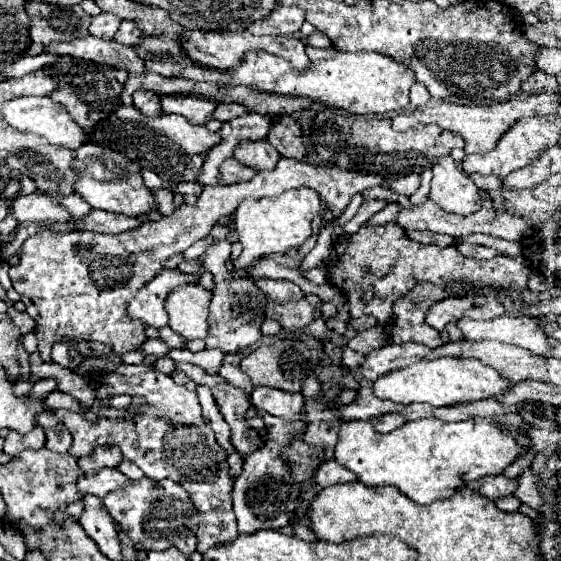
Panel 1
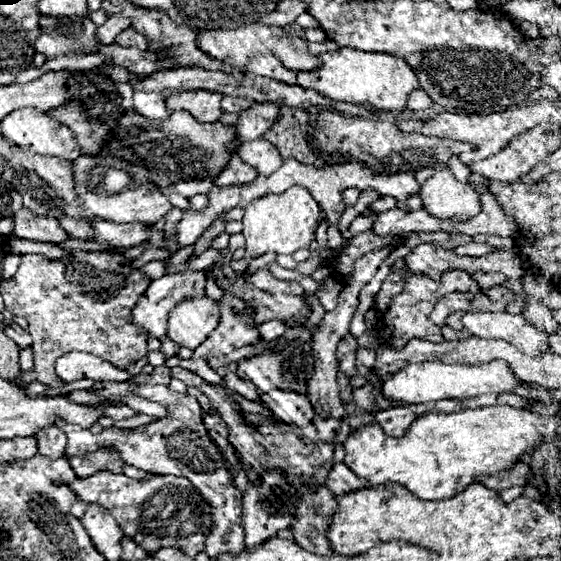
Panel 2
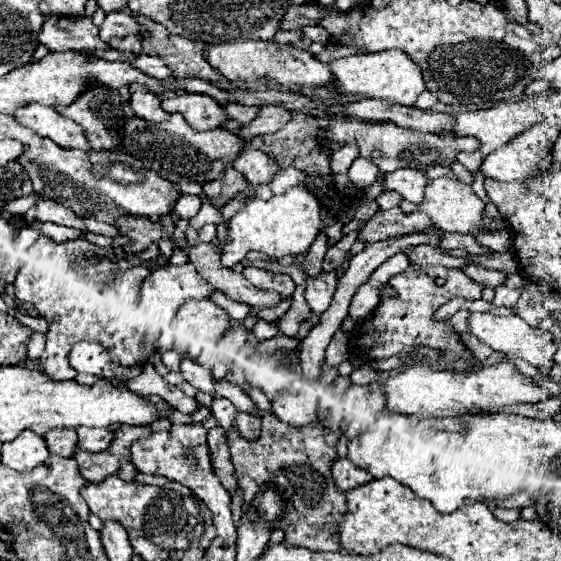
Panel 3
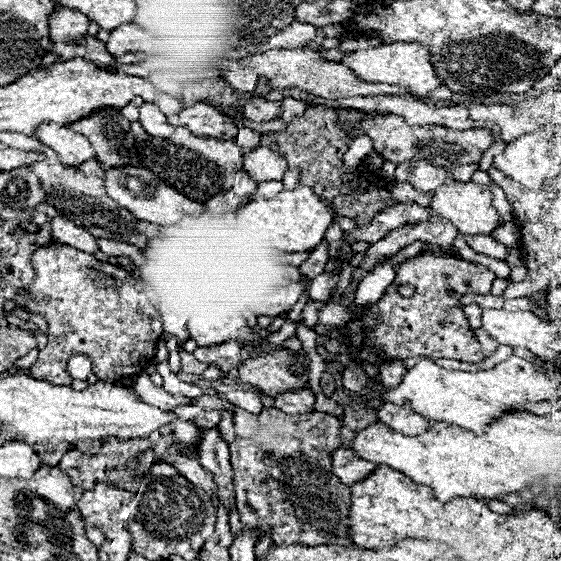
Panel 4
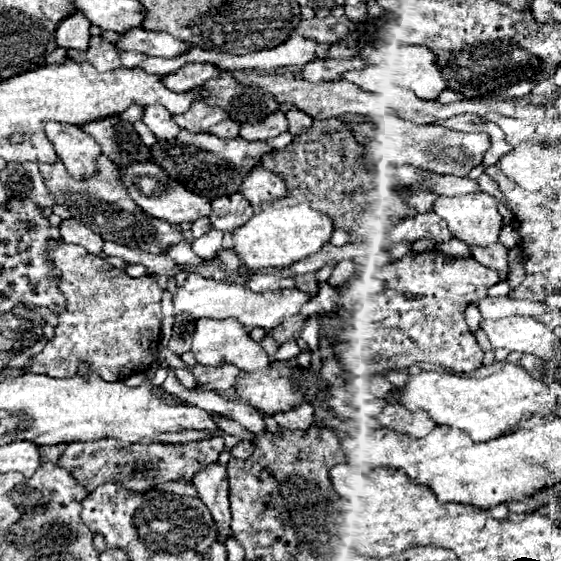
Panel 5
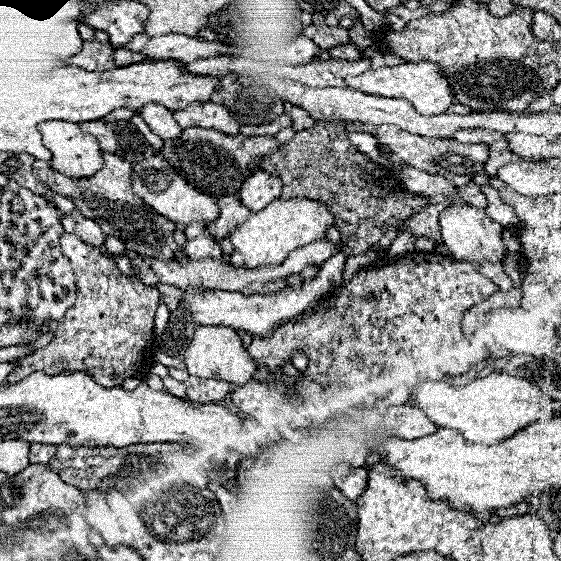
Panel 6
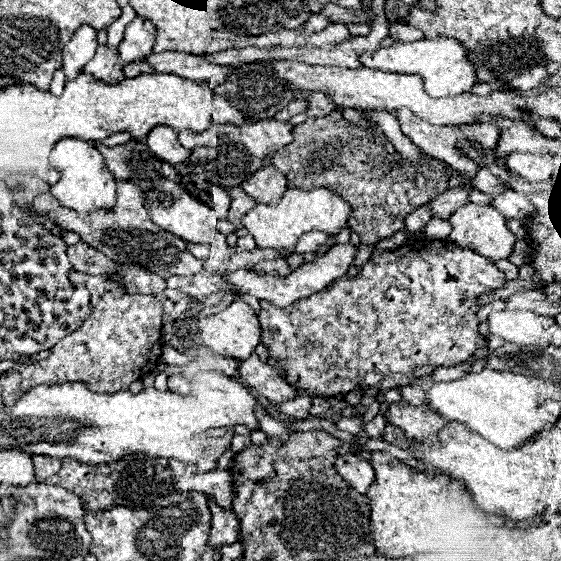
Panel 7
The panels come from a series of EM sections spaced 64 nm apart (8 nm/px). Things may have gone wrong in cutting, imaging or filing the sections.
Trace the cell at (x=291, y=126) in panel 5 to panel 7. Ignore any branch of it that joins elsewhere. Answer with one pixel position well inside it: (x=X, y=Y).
(x=319, y=105)

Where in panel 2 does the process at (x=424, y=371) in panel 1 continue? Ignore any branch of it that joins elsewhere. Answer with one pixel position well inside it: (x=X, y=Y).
(x=428, y=382)

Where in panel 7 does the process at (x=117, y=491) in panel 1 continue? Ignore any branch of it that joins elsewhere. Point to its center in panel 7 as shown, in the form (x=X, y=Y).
(x=167, y=551)

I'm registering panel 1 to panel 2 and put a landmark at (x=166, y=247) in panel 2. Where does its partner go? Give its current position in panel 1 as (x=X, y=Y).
(x=165, y=242)

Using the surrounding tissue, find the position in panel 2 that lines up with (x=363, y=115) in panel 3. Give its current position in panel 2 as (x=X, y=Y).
(x=361, y=114)

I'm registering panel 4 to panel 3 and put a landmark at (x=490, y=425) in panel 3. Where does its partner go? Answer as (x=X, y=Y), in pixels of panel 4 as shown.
(x=497, y=418)

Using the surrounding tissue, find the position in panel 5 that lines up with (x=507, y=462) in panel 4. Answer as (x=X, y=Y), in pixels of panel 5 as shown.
(x=506, y=466)

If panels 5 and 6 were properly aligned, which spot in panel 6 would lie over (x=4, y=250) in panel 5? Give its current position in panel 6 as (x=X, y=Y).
(x=2, y=236)

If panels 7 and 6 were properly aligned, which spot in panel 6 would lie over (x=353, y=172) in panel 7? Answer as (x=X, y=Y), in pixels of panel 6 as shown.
(x=342, y=184)

